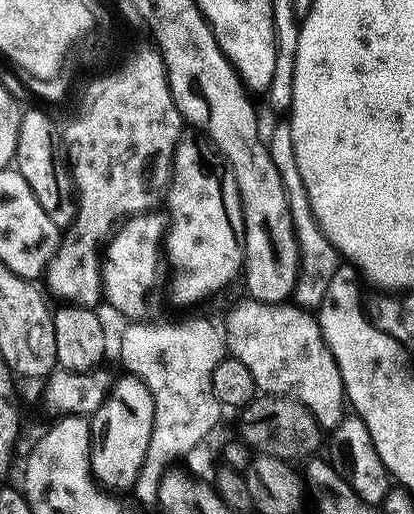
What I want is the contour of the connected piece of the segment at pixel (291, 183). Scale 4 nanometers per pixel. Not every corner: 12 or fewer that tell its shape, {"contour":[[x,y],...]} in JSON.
{"contour":[[290,123],[272,130],[299,243],[293,300],[318,309],[341,257],[311,209]]}

